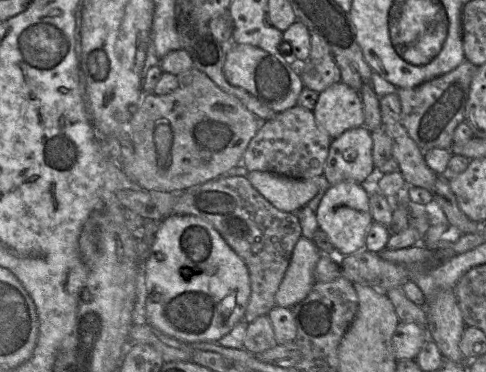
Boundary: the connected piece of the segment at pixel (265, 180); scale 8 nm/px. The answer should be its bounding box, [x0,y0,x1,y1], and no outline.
[246,171,319,213]

